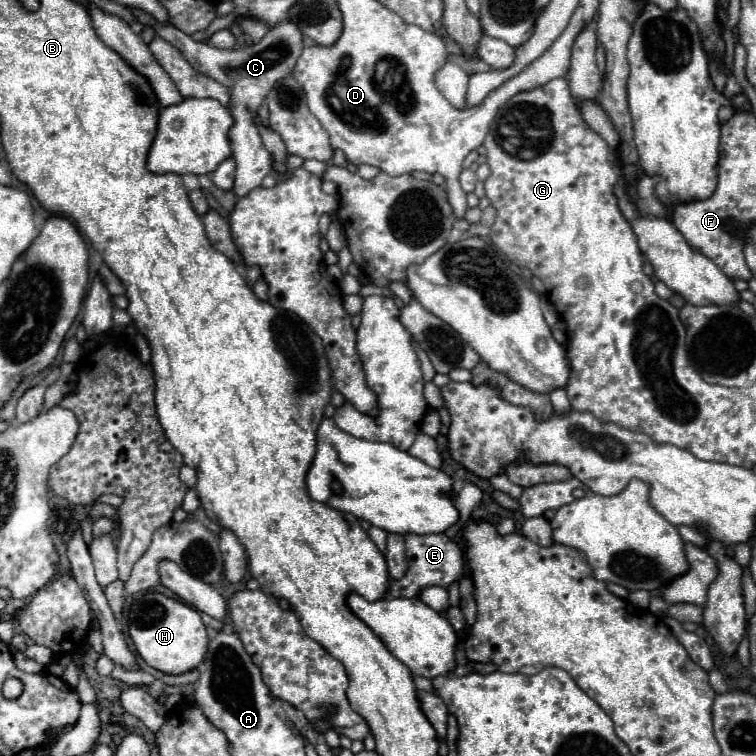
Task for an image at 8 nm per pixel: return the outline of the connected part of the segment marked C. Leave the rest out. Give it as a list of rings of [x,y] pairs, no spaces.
[[[128,7],[128,9],[136,17],[136,21],[140,21],[142,25],[154,27],[158,37],[172,43],[196,71],[220,81],[222,85],[228,85],[228,89],[232,93],[232,109],[230,111],[234,117],[234,125],[230,129],[230,143],[232,143],[232,151],[234,151],[232,159],[236,161],[232,191],[236,197],[244,197],[252,189],[260,187],[262,179],[268,173],[272,173],[272,159],[268,157],[268,151],[264,149],[264,145],[260,141],[258,129],[254,125],[254,115],[256,115],[260,103],[264,101],[264,97],[268,95],[268,89],[272,89],[272,85],[280,77],[286,77],[292,73],[292,65],[296,65],[296,57],[300,57],[300,53],[302,53],[300,29],[296,29],[296,25],[292,25],[290,21],[282,21],[280,25],[272,27],[264,35],[264,39],[260,43],[256,43],[254,47],[242,45],[242,47],[234,47],[234,49],[218,49],[208,43],[194,41],[190,35],[186,35],[178,27],[174,27],[170,23],[160,23],[158,19],[154,19],[150,13],[146,13],[142,9],[136,9],[136,7]]]

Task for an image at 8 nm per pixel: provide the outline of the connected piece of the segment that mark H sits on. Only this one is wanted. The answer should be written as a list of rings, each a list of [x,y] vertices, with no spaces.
[[[146,591],[140,599],[130,605],[128,633],[134,641],[138,655],[150,667],[172,675],[196,669],[200,661],[204,661],[204,653],[208,647],[208,635],[200,611],[184,601],[166,597],[156,591]]]

